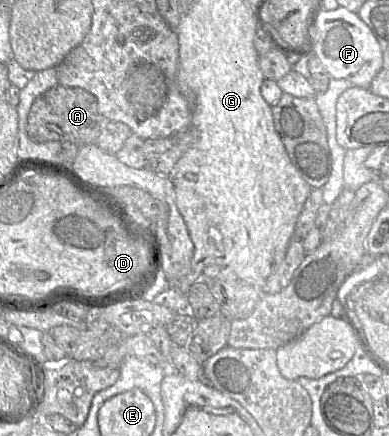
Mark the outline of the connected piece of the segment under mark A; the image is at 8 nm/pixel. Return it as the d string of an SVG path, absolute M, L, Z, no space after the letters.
M60 84L39 95L31 105L27 121L28 137L34 142L73 142L80 146L96 144L107 120L98 112L96 97L79 87Z

